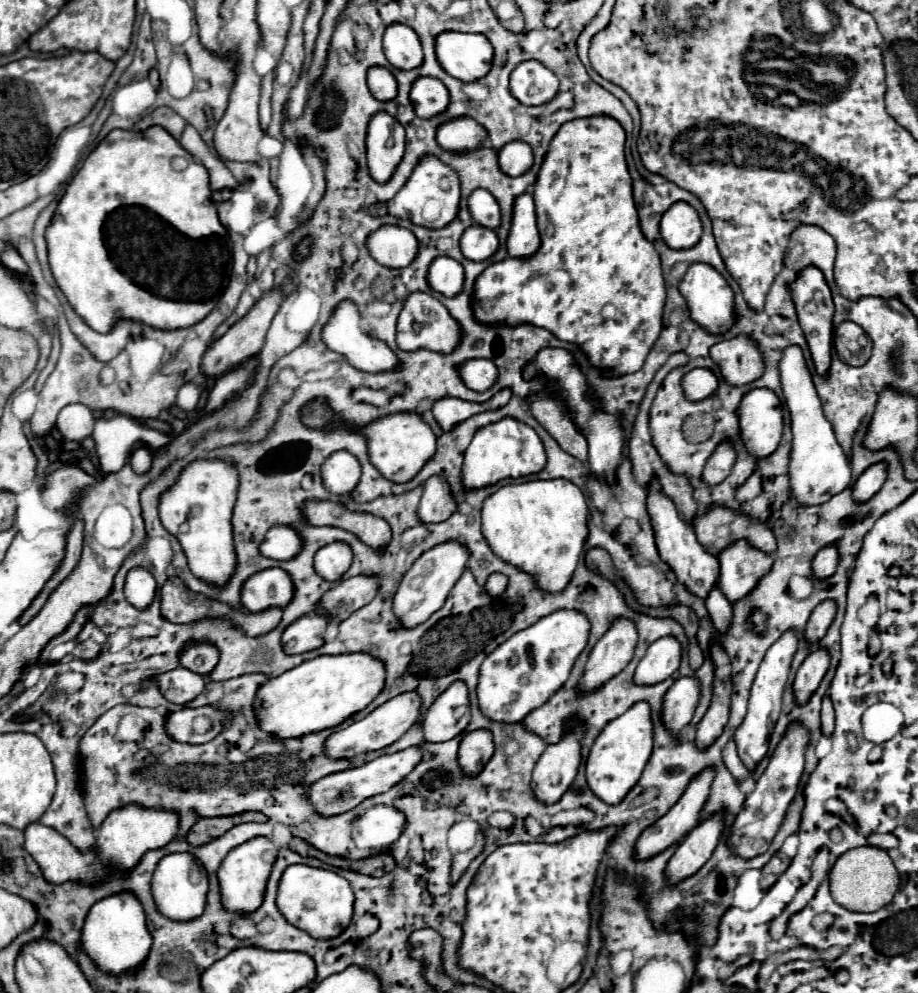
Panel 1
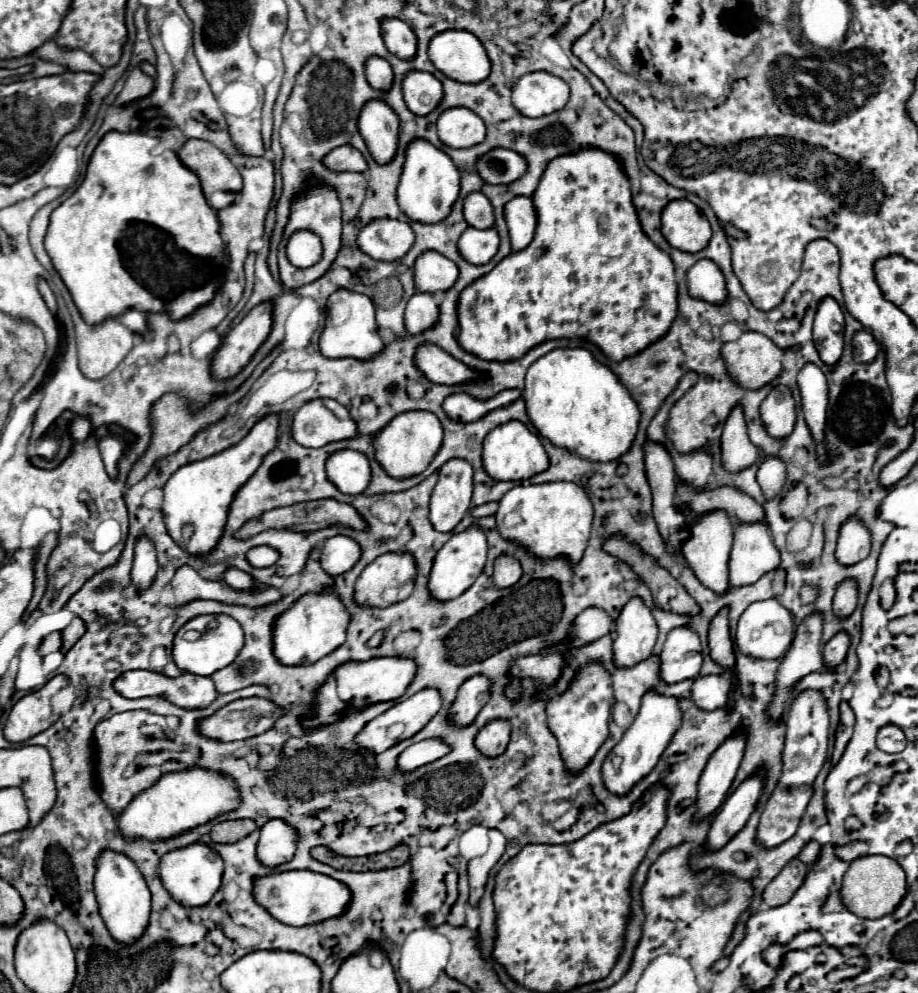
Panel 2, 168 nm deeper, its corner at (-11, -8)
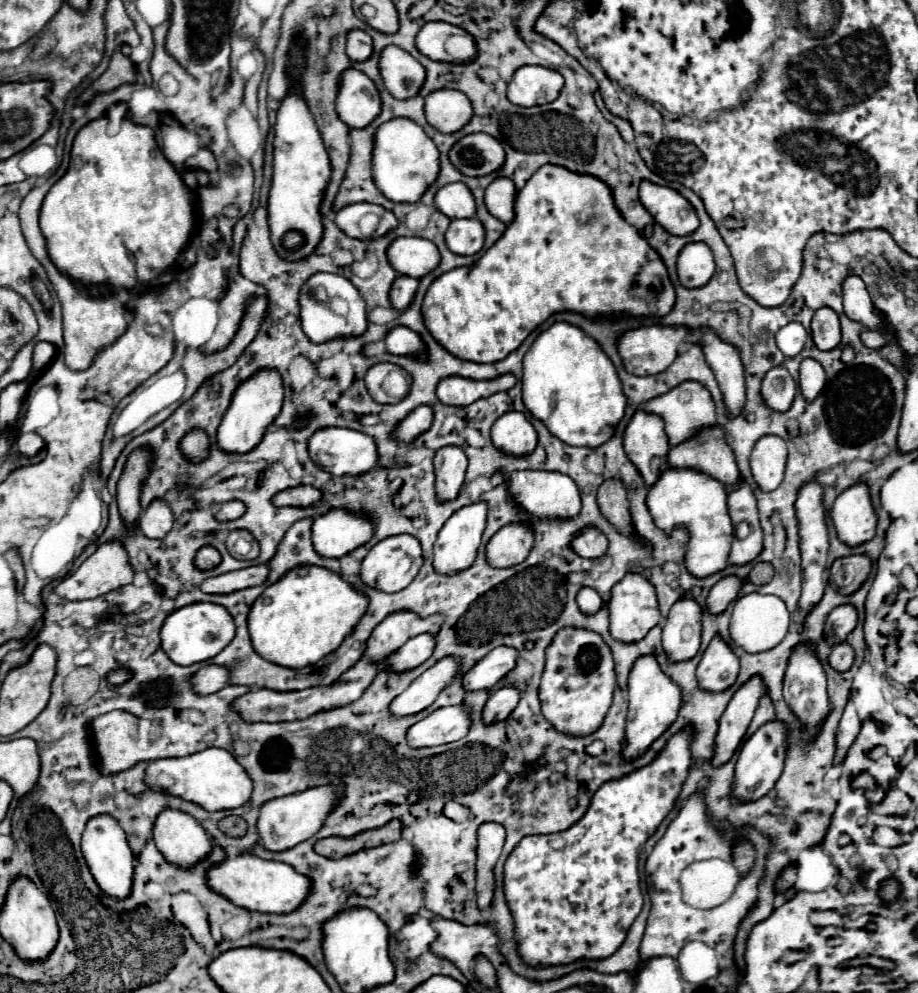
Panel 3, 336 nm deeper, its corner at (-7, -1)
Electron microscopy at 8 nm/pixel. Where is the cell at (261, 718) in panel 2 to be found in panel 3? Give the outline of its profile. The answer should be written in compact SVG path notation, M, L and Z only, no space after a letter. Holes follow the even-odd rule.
M409 610L393 612L373 630L369 640L365 642L365 652L363 652L361 660L357 664L353 664L349 670L345 670L331 686L315 686L315 688L305 688L299 692L275 692L275 690L267 690L267 688L257 688L257 690L251 690L245 696L237 698L233 706L247 722L293 722L293 720L309 718L321 710L333 710L333 708L351 704L367 690L367 686L373 682L377 672L381 672L389 654L393 654L399 646L403 646L409 638L413 638L417 634L423 634L423 632L437 634L441 624L443 624L443 616L419 618L415 612L409 612Z

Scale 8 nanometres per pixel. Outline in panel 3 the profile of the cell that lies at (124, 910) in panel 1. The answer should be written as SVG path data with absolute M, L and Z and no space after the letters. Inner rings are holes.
M93 816L89 818L85 832L83 832L83 842L81 842L83 856L89 864L89 870L95 878L95 882L103 888L107 896L115 898L127 898L131 892L133 884L133 866L135 866L135 856L127 844L125 832L121 830L119 822L113 816Z

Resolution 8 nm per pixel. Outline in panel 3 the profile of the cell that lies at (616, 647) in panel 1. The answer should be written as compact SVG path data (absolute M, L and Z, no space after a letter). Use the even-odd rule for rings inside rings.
M627 572L611 588L611 598L607 602L607 608L609 608L609 620L611 620L609 632L619 642L627 642L627 644L637 642L637 640L645 638L645 634L655 624L661 622L661 612L659 612L659 606L657 606L657 592L655 592L653 584L637 572Z

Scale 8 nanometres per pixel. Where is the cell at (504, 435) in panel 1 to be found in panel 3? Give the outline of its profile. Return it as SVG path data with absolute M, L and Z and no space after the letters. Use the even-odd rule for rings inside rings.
M507 412L491 428L493 444L511 456L527 456L537 446L537 432L523 412Z

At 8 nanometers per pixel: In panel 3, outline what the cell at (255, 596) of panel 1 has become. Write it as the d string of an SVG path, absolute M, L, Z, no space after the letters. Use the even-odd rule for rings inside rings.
M203 546L195 554L195 566L199 570L213 570L221 562L221 554L213 546Z

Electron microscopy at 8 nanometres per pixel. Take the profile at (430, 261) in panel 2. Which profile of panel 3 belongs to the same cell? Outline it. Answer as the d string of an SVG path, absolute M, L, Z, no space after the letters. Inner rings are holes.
M401 236L389 244L387 260L397 274L421 278L439 264L441 256L431 240L419 236Z

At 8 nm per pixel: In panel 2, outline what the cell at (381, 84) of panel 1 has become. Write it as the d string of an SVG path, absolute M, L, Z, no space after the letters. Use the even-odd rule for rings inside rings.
M371 57L367 61L367 67L365 67L365 75L367 75L367 81L373 89L377 91L389 91L391 83L393 83L393 69L391 65L381 59L381 57Z

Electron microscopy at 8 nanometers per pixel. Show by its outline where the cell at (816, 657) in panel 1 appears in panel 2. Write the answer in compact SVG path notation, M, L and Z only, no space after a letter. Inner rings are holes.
M839 633L829 643L825 643L823 661L825 661L829 671L835 671L845 661L847 649L849 649L849 637L845 633Z

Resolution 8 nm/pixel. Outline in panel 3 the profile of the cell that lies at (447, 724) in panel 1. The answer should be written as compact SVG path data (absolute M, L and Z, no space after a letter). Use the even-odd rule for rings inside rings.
M509 646L495 648L489 652L479 664L473 666L471 672L465 674L463 686L465 690L489 690L497 680L501 680L509 670L515 668L517 650Z

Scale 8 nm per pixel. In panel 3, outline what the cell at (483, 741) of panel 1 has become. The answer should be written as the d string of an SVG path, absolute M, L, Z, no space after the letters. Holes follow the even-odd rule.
M505 686L497 692L491 694L489 702L485 704L485 710L483 710L483 720L487 724L493 724L497 720L505 720L513 708L517 706L519 702L519 690L517 688L511 688L511 686Z

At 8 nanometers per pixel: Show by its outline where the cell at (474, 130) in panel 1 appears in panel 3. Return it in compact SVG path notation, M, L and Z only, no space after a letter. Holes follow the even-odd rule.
M437 90L425 96L427 122L443 134L463 128L473 114L471 102L463 92Z

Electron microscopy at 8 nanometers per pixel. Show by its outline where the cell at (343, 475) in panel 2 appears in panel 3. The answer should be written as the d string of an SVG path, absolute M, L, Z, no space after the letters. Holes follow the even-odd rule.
M321 428L313 432L313 436L309 438L309 456L321 470L331 472L335 476L343 474L359 476L377 468L379 462L375 440L359 430L349 430L349 428Z

